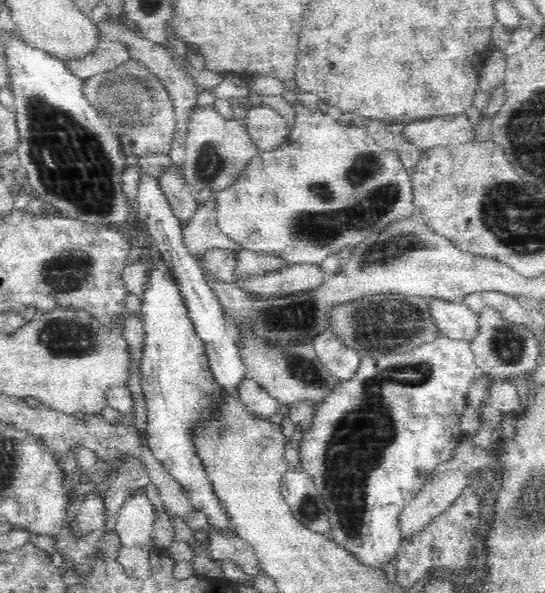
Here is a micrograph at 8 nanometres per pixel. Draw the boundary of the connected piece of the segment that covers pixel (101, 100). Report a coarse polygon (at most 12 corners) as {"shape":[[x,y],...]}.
{"shape":[[136,60],[86,80],[84,98],[127,154],[168,153],[168,91]]}

